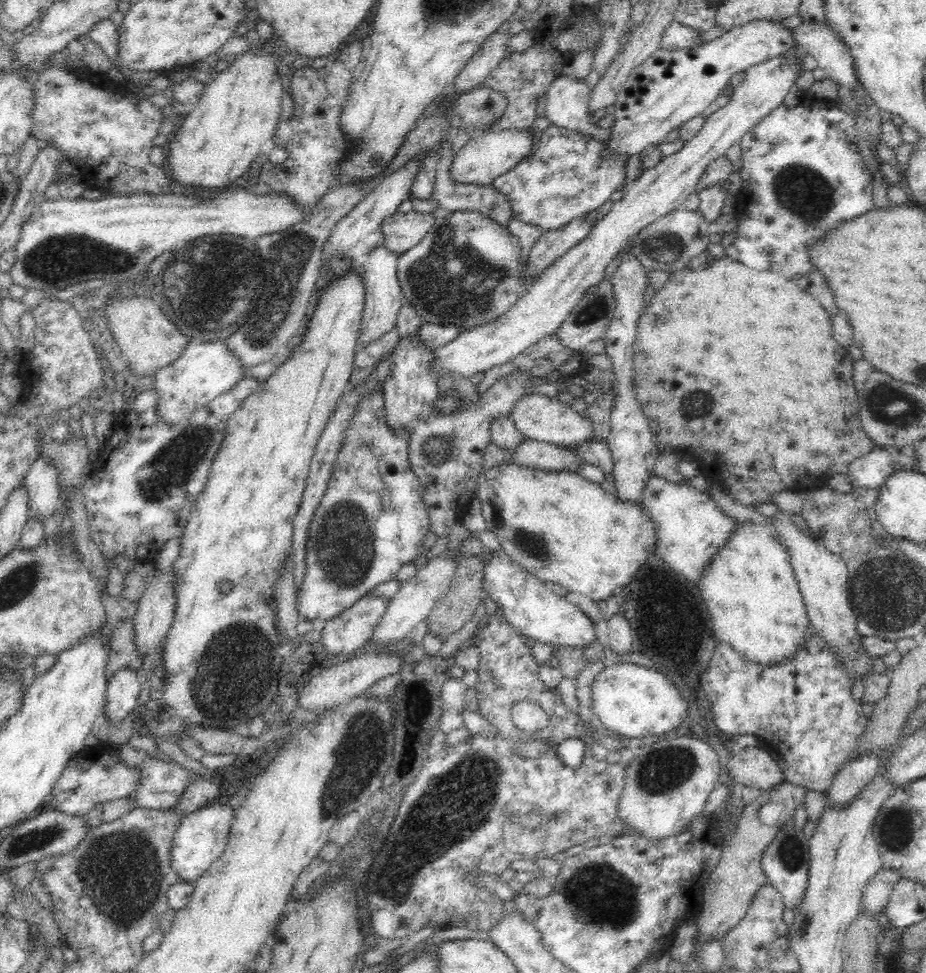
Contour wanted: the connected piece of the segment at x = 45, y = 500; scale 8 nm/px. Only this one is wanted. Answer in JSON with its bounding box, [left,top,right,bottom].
[24,456,60,519]

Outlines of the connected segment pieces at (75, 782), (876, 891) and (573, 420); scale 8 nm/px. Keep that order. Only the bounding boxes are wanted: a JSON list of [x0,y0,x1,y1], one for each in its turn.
[[44,744,139,816],[861,868,900,915],[509,392,593,447]]

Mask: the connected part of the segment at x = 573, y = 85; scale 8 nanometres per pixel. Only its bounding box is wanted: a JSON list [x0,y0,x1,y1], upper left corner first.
[545,73,609,141]

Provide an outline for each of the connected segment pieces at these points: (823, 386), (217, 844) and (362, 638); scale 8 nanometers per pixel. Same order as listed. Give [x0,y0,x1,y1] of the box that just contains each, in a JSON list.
[[633,250,876,508],[170,802,235,881],[318,595,386,655]]

